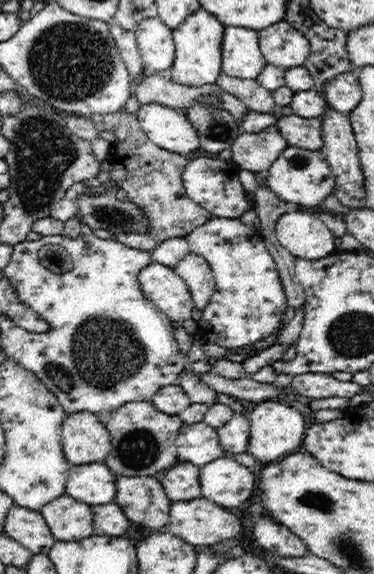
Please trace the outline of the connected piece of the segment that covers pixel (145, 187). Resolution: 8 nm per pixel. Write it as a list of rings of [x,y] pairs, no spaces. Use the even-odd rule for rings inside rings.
[[[121,109],[111,114],[91,115],[89,118],[95,123],[99,131],[109,130],[115,135],[115,142],[111,144],[108,156],[109,161],[111,161],[111,171],[109,173],[112,184],[115,184],[117,188],[126,190],[127,194],[129,194],[129,201],[139,207],[143,207],[147,211],[147,217],[150,220],[150,233],[117,233],[112,238],[122,242],[125,246],[130,246],[137,250],[151,251],[153,248],[157,248],[163,240],[177,236],[187,237],[194,228],[205,224],[212,217],[205,208],[188,198],[185,187],[183,187],[181,174],[191,159],[187,155],[179,155],[159,149],[144,134],[135,113],[127,113],[124,109]]]

